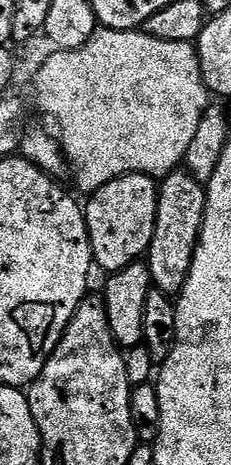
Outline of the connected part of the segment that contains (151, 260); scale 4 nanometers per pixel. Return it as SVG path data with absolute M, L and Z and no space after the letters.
M176 169L162 176L158 184L157 225L153 229L153 241L145 256L151 271L154 290L163 291L175 297L183 290L189 277L195 247L199 244L199 234L203 228L203 218L207 208L207 192L186 169Z

